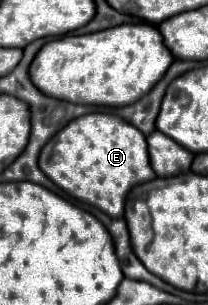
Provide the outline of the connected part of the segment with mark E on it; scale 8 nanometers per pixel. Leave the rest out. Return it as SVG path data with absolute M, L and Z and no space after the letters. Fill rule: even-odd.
M85 114L71 120L49 146L41 150L39 168L69 196L87 202L111 218L123 218L125 196L137 184L155 178L147 156L147 140L133 124L125 124L121 116Z

